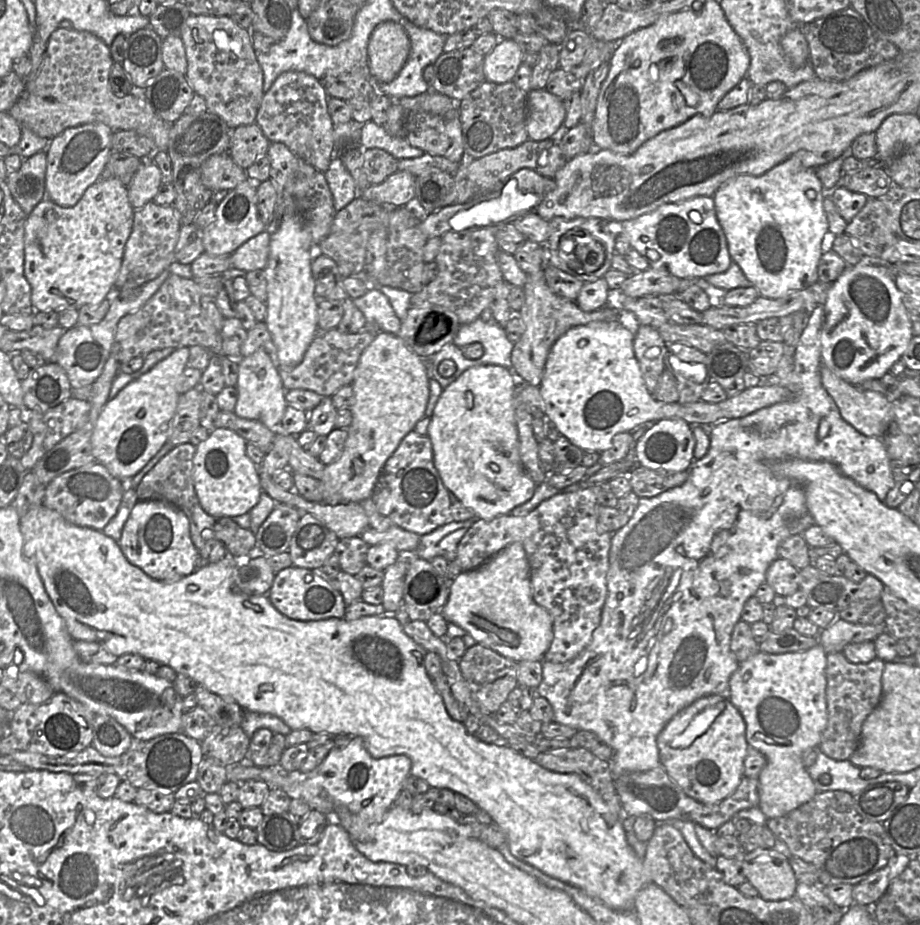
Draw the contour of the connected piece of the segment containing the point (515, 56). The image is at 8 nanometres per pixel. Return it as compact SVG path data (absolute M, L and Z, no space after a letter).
M500 39L484 56L485 79L498 84L511 82L523 64L524 53L514 39Z

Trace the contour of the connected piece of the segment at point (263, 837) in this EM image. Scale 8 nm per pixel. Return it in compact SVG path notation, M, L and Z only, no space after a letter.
M289 812L264 815L255 831L257 844L270 851L288 851L300 843L299 824Z

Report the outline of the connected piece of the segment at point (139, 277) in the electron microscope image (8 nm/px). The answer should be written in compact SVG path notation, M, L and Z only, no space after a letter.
M152 201L135 210L132 231L125 244L115 288L139 289L168 269L175 261L175 247L181 226L181 214L173 205L160 206Z

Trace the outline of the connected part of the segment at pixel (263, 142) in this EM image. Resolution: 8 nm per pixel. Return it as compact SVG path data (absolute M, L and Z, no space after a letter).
M256 123L238 126L231 130L229 154L238 166L246 170L258 157L267 153L270 143Z

